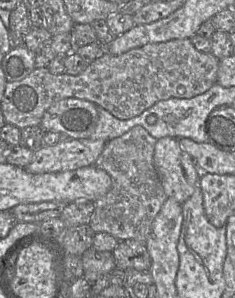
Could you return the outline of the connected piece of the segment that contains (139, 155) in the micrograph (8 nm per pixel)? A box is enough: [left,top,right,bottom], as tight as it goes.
[89,126,168,242]

